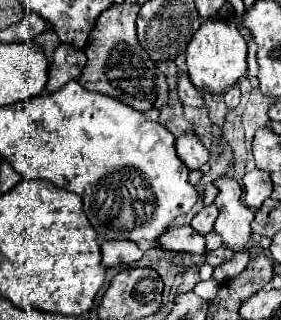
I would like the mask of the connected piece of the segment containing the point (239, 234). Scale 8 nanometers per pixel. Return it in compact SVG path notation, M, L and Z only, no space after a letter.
M219 176L215 180L219 194L215 206L219 208L219 218L215 222L215 232L221 236L223 246L231 248L235 254L249 250L251 222L255 212L241 202L241 186L231 176Z

